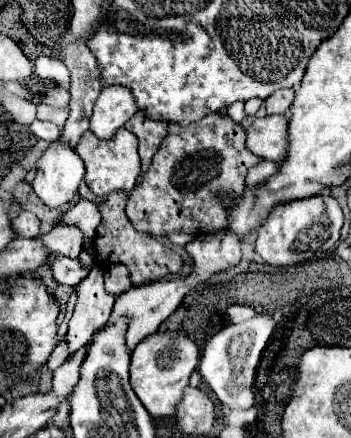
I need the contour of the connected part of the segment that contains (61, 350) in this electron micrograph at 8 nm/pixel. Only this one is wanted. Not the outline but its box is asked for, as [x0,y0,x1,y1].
[46,336,68,372]

